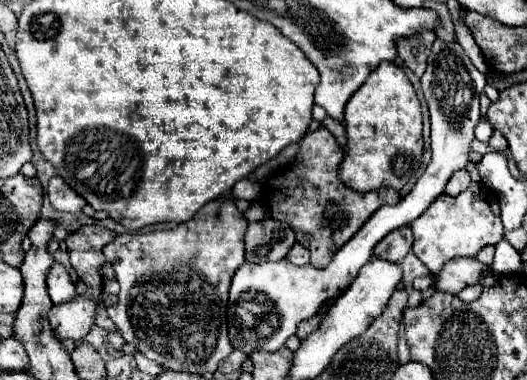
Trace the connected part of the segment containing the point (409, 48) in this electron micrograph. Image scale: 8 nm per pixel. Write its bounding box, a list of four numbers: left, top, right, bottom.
[398,30,436,78]

